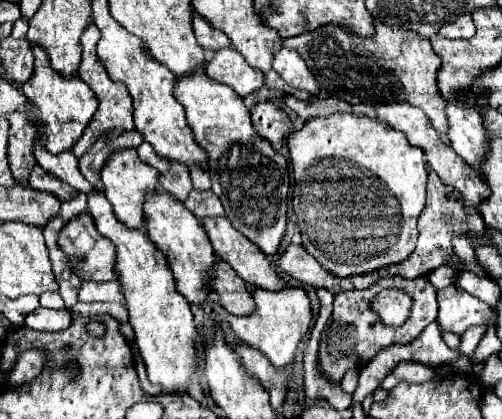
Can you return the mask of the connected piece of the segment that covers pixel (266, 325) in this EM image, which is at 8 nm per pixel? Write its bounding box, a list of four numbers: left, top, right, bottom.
[229,287,313,375]

